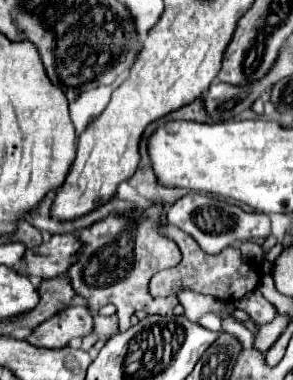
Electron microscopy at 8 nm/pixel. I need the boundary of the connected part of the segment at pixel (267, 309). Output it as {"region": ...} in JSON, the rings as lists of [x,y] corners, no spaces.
{"region":[[[253,290],[247,296],[243,296],[241,300],[235,302],[235,306],[239,310],[245,310],[251,316],[251,320],[257,324],[265,324],[273,320],[273,316],[277,316],[277,308],[267,298],[263,298],[259,290]]]}

